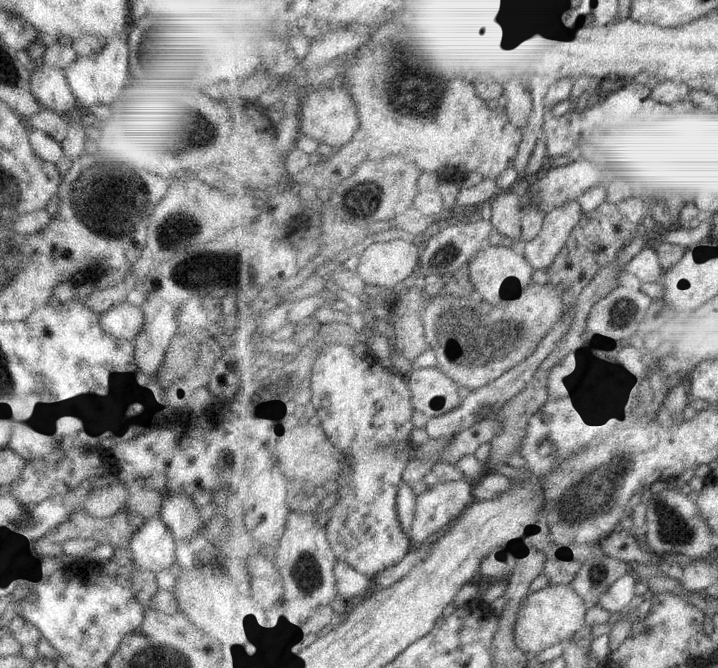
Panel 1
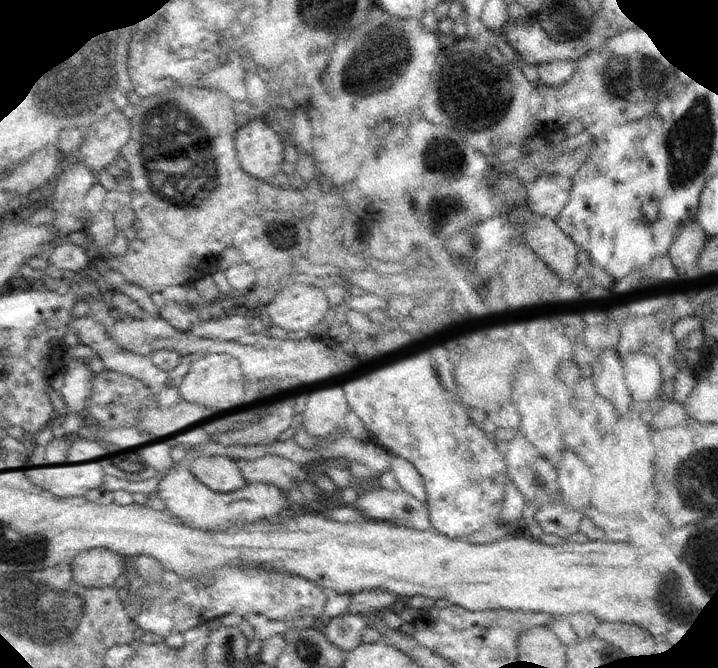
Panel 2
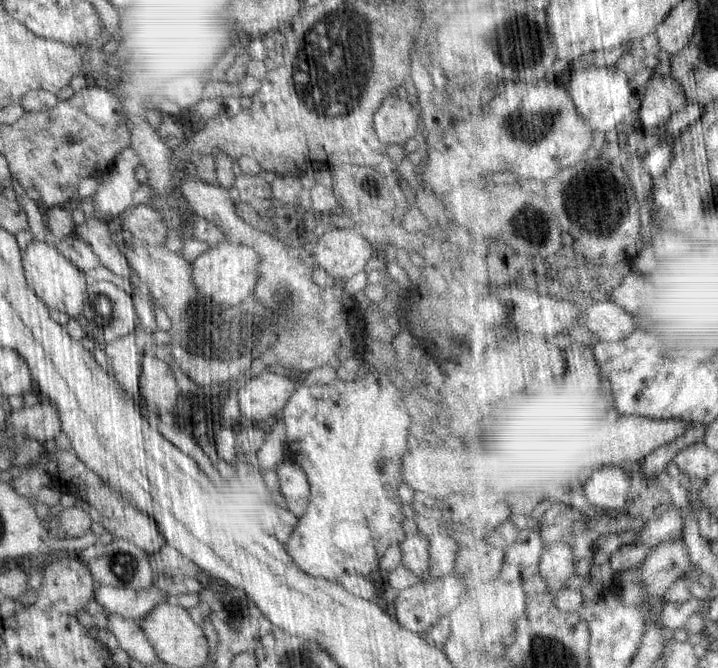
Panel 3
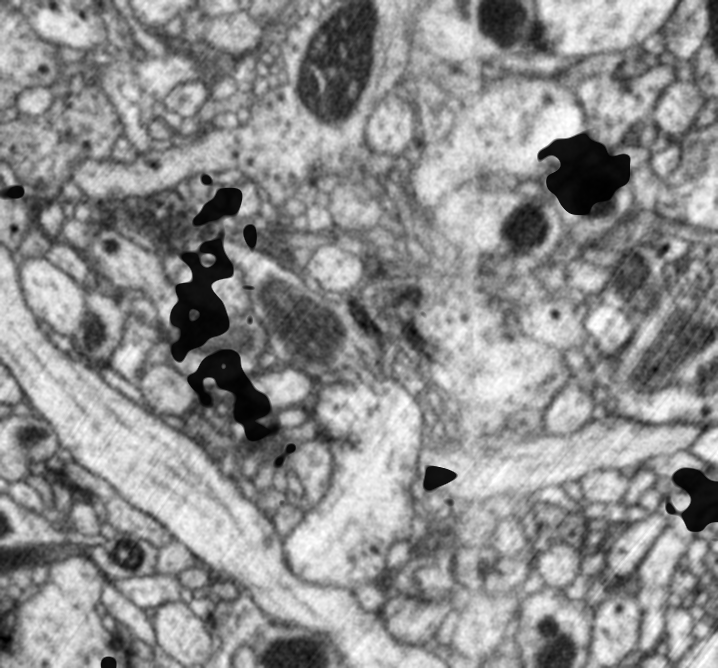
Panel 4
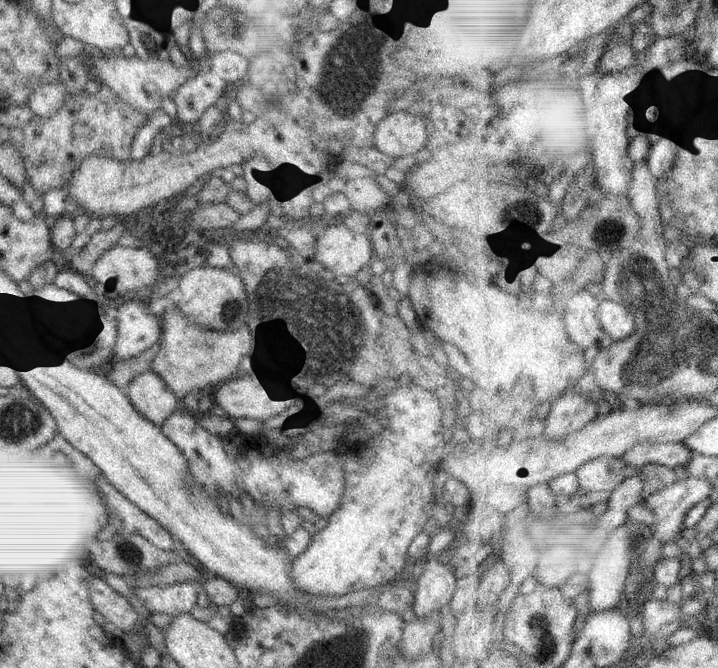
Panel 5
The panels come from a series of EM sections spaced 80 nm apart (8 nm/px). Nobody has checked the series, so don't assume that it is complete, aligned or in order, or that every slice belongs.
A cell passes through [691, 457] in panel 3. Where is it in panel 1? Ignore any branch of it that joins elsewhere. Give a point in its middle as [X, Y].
[0, 467]

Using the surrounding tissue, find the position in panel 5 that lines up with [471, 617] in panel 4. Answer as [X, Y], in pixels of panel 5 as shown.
[467, 611]

